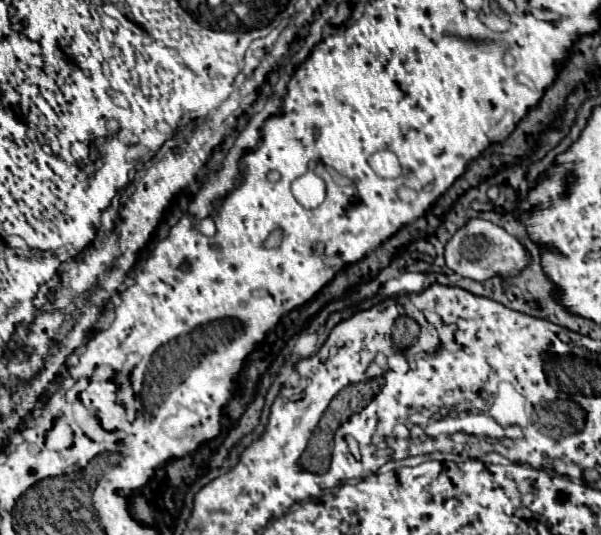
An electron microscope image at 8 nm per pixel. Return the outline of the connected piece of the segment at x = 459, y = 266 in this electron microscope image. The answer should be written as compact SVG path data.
M471 218L447 242L445 262L455 274L481 282L481 280L487 280L495 274L499 274L503 278L519 274L527 264L527 252L523 250L519 240L513 238L509 232L505 232L501 226L481 220L481 218Z

